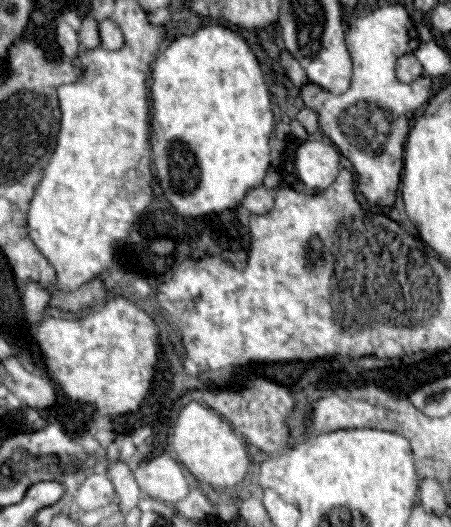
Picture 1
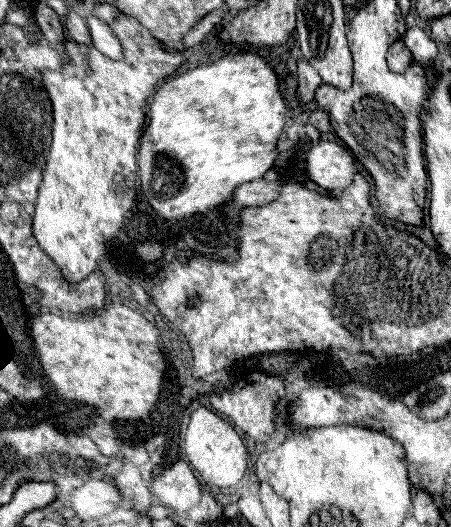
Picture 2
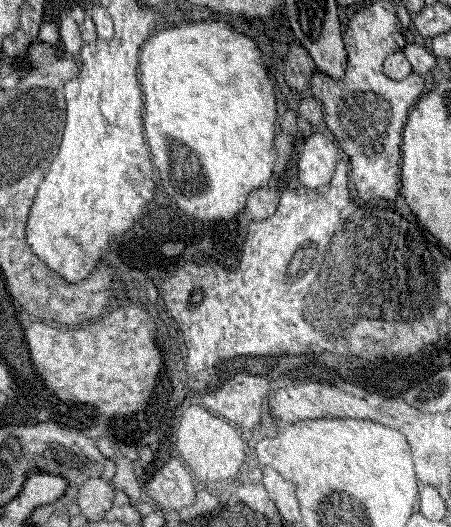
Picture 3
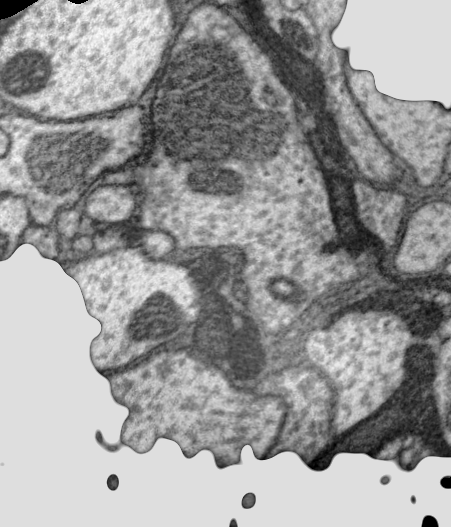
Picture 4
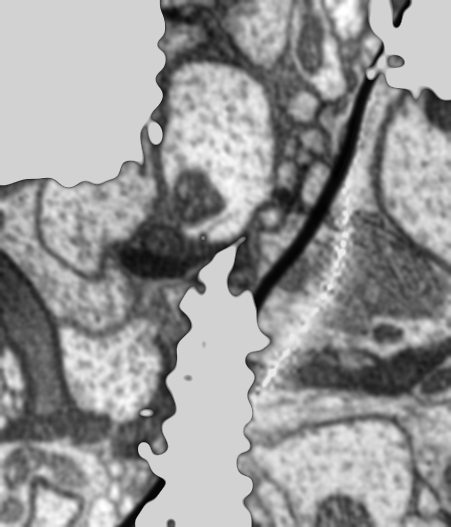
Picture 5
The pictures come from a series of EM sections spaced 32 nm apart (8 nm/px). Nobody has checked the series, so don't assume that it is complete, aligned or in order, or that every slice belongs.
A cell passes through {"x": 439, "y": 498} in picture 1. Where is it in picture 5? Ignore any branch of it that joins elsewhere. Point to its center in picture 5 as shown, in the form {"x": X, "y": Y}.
{"x": 427, "y": 505}

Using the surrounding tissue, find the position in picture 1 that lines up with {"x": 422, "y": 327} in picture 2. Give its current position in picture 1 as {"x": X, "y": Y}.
{"x": 421, "y": 330}

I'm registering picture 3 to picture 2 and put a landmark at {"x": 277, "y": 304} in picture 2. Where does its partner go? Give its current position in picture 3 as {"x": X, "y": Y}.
{"x": 258, "y": 312}

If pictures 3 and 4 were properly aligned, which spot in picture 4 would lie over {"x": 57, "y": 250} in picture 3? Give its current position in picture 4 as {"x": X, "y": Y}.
{"x": 260, "y": 429}

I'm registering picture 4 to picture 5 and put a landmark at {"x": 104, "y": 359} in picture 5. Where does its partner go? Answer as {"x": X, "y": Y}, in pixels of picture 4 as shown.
{"x": 355, "y": 376}

